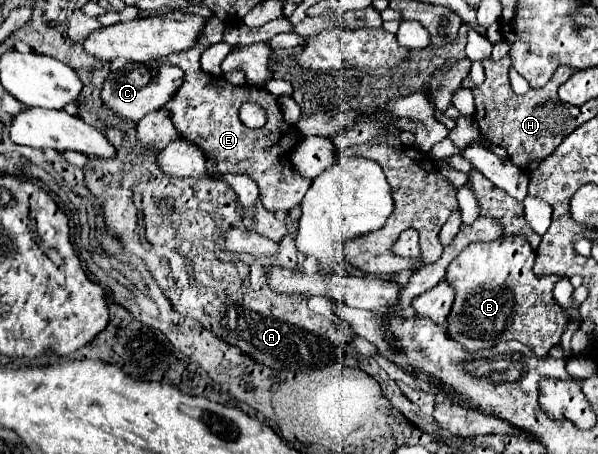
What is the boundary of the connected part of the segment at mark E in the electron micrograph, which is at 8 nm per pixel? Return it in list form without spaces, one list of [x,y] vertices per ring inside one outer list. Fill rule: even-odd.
[[[211,16],[207,20],[207,28],[203,28],[203,36],[199,36],[199,44],[195,48],[173,52],[173,56],[163,58],[163,62],[179,66],[183,70],[183,86],[175,92],[175,96],[163,106],[177,132],[205,154],[207,160],[215,162],[215,168],[221,174],[247,174],[251,176],[261,192],[261,202],[271,212],[287,212],[295,208],[305,192],[309,190],[309,180],[299,176],[293,168],[285,166],[283,158],[289,158],[291,150],[299,144],[299,130],[295,126],[287,126],[283,122],[283,116],[279,112],[279,106],[275,102],[275,96],[265,92],[265,88],[255,86],[233,86],[223,78],[207,76],[207,72],[201,70],[201,62],[195,62],[201,58],[201,52],[215,42],[221,42],[225,24],[217,20],[217,16]],[[201,50],[201,52],[195,52]],[[245,102],[259,104],[265,110],[267,122],[259,130],[247,128],[239,120],[239,108]]]

